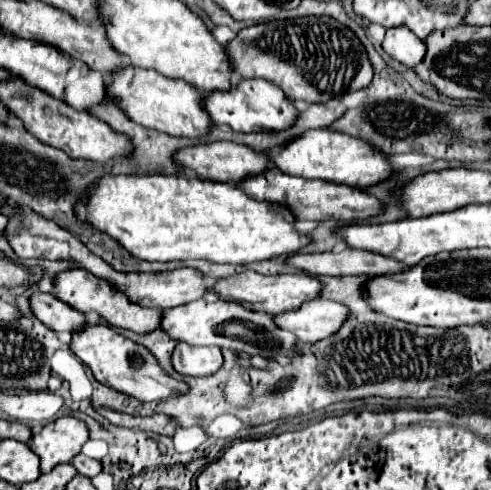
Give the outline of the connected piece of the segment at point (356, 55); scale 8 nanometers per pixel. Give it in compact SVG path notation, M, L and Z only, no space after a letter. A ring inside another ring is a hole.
M296 17L286 21L268 21L242 29L234 41L228 43L232 53L232 67L244 79L266 79L284 89L292 99L304 99L308 103L326 103L334 97L354 93L372 83L374 71L368 53L356 33L332 17Z

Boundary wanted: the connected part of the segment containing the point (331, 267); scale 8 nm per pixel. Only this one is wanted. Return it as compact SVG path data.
M344 249L330 253L312 253L312 255L292 255L288 259L290 265L300 267L310 275L366 275L366 277L382 277L404 273L410 267L392 257L384 257L380 253L362 251L362 249Z

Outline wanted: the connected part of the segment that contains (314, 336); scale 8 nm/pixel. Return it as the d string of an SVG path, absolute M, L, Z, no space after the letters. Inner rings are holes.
M320 299L312 301L312 305L304 305L304 309L296 309L296 313L282 313L274 317L282 329L296 333L302 343L316 343L338 333L350 317L350 309L336 301Z

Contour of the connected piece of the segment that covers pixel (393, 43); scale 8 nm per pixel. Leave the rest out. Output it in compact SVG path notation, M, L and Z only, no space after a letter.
M404 27L390 29L384 37L382 47L388 55L392 55L396 61L400 61L408 67L420 65L426 55L426 43Z

